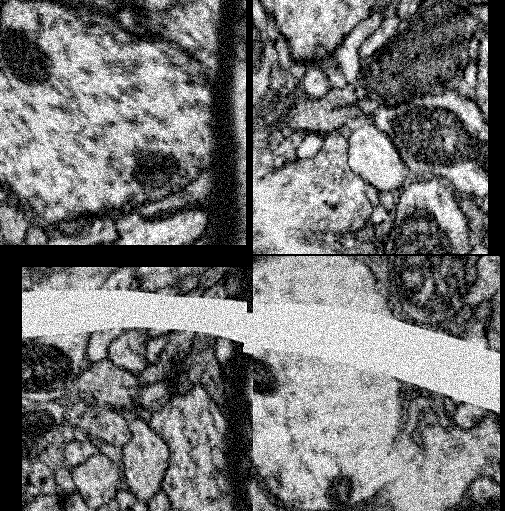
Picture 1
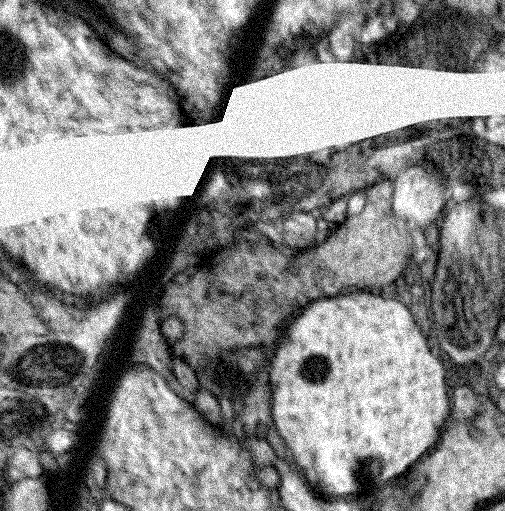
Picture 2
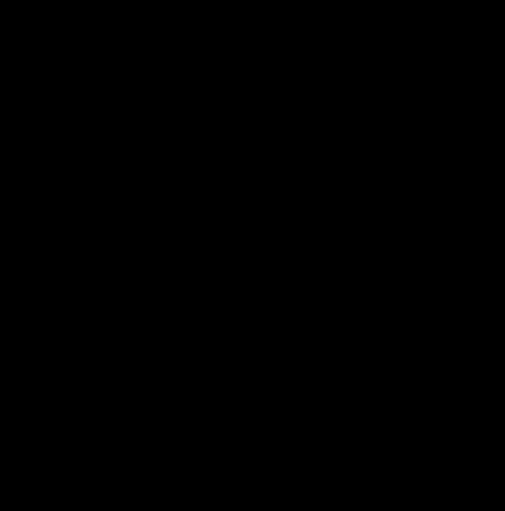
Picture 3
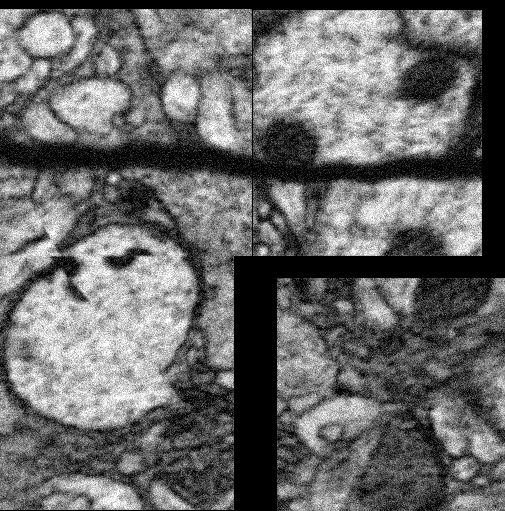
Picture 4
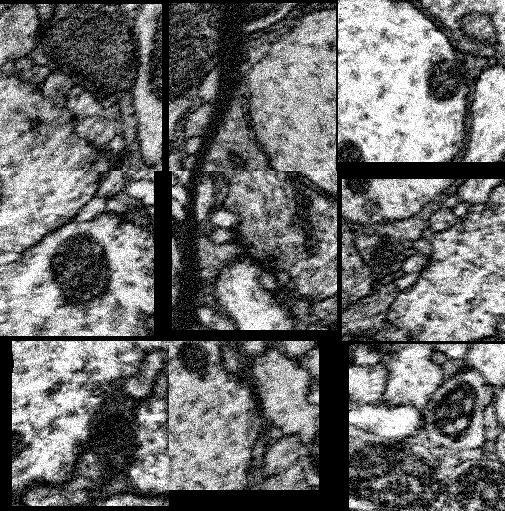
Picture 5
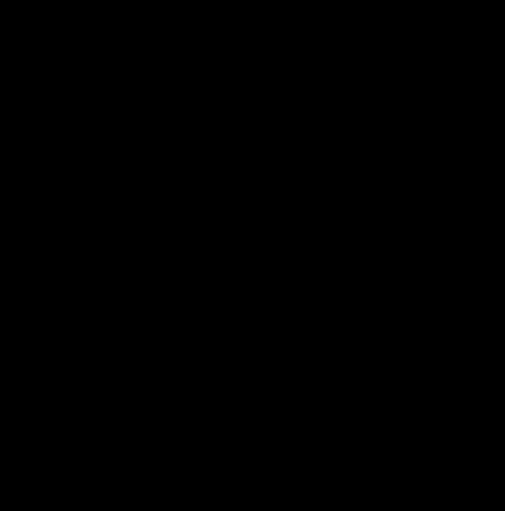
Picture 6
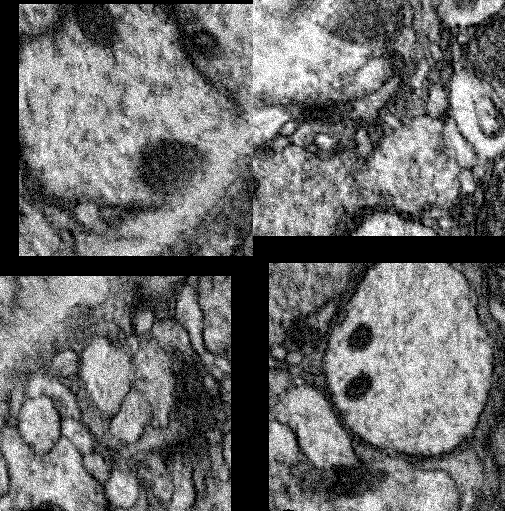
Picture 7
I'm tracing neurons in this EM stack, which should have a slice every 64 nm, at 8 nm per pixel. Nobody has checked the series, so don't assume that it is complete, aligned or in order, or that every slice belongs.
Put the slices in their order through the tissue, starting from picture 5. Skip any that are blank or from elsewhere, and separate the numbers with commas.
5, 2, 1, 4, 7

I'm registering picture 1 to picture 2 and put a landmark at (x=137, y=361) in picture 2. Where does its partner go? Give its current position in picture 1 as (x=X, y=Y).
(x=194, y=379)

